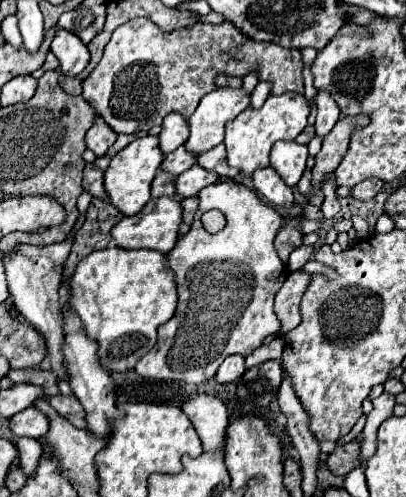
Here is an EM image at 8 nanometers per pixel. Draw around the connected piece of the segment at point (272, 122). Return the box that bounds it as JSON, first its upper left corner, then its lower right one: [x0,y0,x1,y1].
[225,94,309,176]

